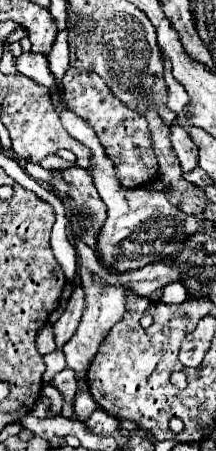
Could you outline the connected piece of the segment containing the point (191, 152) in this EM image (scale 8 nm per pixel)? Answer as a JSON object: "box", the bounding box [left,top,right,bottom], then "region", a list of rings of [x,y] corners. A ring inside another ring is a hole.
{"box":[170,123,198,171],"region":[[[174,123],[170,127],[170,141],[172,141],[172,149],[180,161],[182,171],[192,171],[198,165],[198,147],[194,145],[192,137],[184,131],[180,123]]]}

